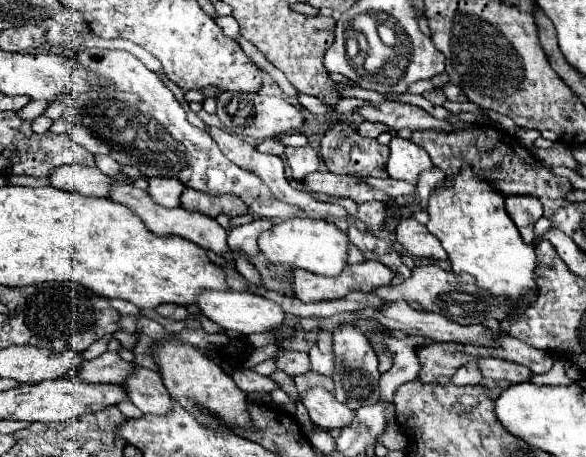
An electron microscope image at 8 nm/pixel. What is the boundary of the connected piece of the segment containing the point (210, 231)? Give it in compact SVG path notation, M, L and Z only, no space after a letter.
M111 178L109 200L117 202L117 204L123 204L129 210L133 210L141 218L141 222L155 234L161 234L161 236L175 234L175 236L181 236L181 238L187 238L187 240L199 244L201 248L211 248L215 254L227 252L227 232L213 218L209 218L201 212L189 212L189 210L183 210L181 206L179 208L163 208L163 206L155 204L145 190L135 188L133 184L127 184L119 178Z

